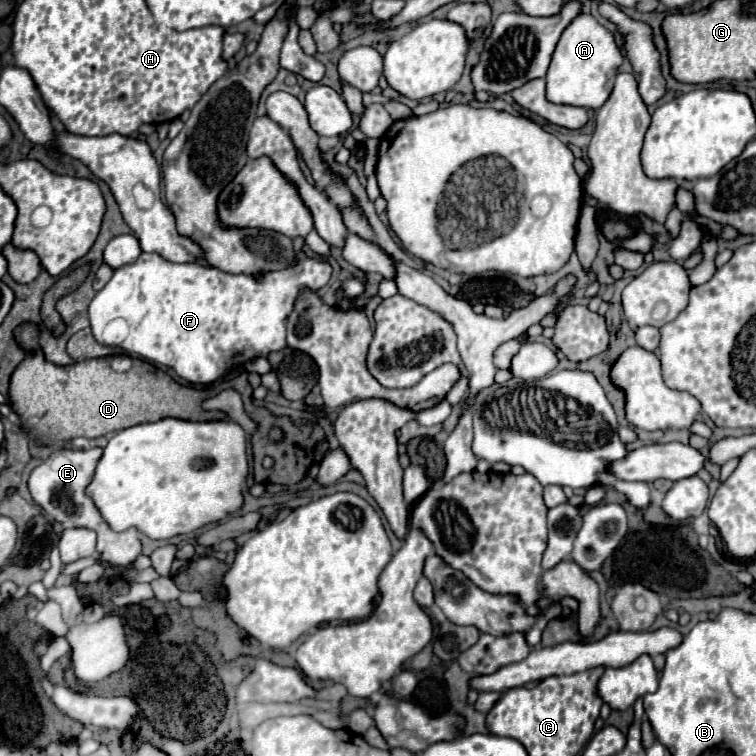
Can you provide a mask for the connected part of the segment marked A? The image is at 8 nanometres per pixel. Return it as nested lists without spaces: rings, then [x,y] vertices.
[[[579,14],[561,34],[547,70],[547,100],[583,108],[601,108],[613,90],[615,76],[623,64],[623,54],[613,32],[591,14]]]

